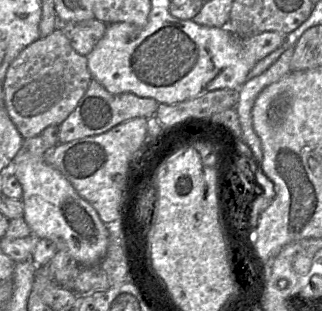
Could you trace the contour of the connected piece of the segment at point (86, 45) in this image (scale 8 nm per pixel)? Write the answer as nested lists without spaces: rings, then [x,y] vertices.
[[[92,18],[84,21],[59,22],[59,28],[69,40],[73,49],[87,56],[106,32],[107,24]]]

